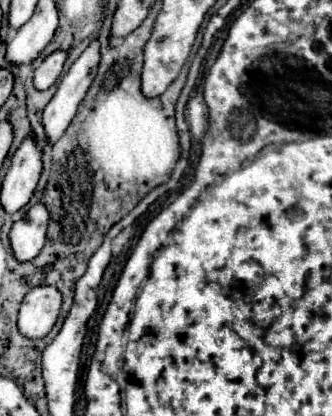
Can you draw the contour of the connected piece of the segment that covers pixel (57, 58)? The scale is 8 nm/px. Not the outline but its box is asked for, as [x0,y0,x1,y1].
[34,52,66,90]

